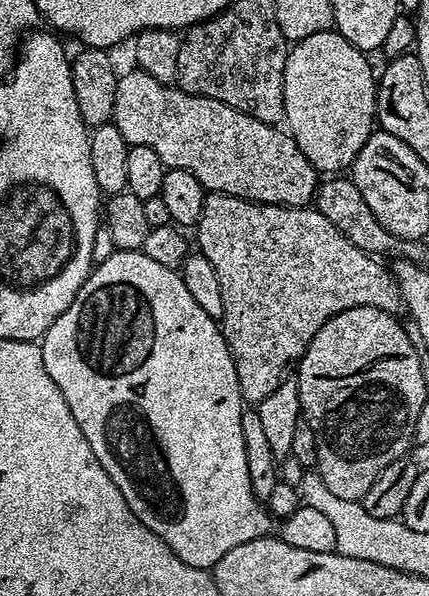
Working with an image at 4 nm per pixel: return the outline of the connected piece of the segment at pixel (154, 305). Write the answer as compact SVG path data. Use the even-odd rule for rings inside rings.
M143 250L118 251L106 261L95 264L88 280L82 289L78 289L78 297L70 301L70 309L50 325L50 329L44 334L40 343L42 349L42 361L46 361L46 373L58 389L62 389L62 397L66 397L66 405L70 405L70 413L74 413L74 421L78 421L78 429L90 441L90 449L94 449L94 457L110 473L114 485L122 489L122 497L126 497L126 505L186 565L215 568L218 560L226 557L234 545L242 545L246 541L263 539L269 534L268 531L274 522L273 516L266 510L265 504L256 498L254 489L250 485L250 469L246 465L246 441L242 441L242 417L246 410L246 400L240 392L238 385L238 373L234 369L234 357L228 348L228 342L224 339L221 324L190 297L190 289L186 289L184 276L179 270L167 267L154 261L153 258L144 255Z

